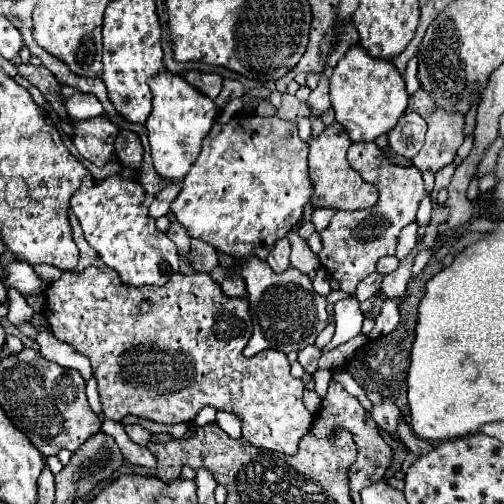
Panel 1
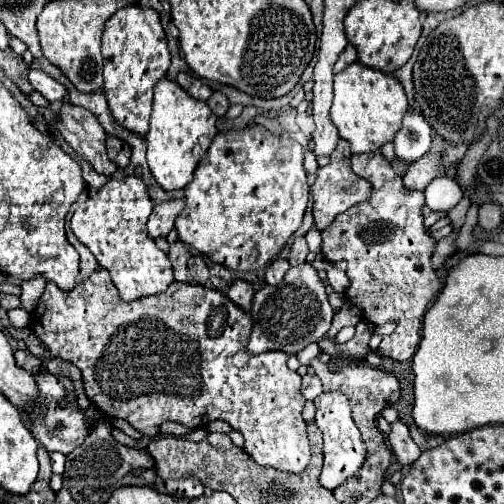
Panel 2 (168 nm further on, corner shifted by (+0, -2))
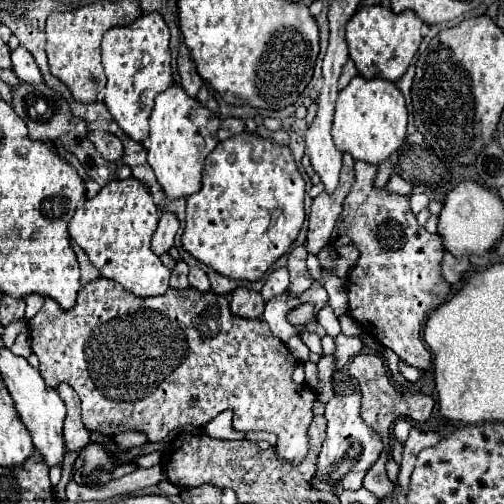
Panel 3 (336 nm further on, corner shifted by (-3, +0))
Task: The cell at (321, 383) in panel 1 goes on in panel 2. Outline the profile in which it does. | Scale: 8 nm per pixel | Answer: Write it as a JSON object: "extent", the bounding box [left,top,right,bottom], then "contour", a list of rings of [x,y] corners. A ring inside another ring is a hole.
{"extent":[314,391,366,491],"contour":[[[340,391],[322,393],[314,399],[314,403],[316,403],[316,423],[324,433],[324,465],[320,473],[320,485],[328,491],[334,491],[350,477],[358,475],[360,467],[366,461],[366,443],[362,441],[362,435],[352,419],[350,399],[344,393]]]}

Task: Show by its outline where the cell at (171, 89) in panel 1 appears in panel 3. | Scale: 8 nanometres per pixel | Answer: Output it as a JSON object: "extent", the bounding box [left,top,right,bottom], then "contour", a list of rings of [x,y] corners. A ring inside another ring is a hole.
{"extent":[147,85,221,199],"contour":[[[171,85],[155,97],[149,125],[151,131],[147,141],[147,159],[165,195],[169,199],[177,199],[197,193],[201,189],[203,161],[219,143],[217,129],[221,125],[221,119],[217,117],[217,113],[209,111],[197,99],[189,97],[179,85]]]}

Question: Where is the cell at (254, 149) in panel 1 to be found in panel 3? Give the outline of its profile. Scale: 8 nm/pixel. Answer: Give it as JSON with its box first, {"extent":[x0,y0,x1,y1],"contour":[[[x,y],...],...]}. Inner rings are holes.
{"extent":[181,131,305,281],"contour":[[[243,131],[243,133],[237,133],[225,141],[221,141],[211,153],[209,157],[205,159],[205,167],[203,167],[203,185],[201,185],[201,191],[199,193],[193,193],[187,197],[187,219],[185,219],[185,231],[181,235],[181,243],[185,247],[185,251],[189,251],[195,259],[199,259],[201,263],[213,267],[217,273],[225,275],[225,277],[231,277],[231,279],[247,279],[247,281],[257,281],[263,277],[263,273],[291,247],[291,243],[295,241],[295,237],[299,235],[301,227],[303,227],[303,221],[305,221],[305,203],[303,203],[303,197],[305,197],[305,181],[297,169],[297,163],[289,151],[287,145],[277,145],[273,143],[271,139],[265,139],[261,135],[255,135],[255,133],[249,133],[249,131]]]}

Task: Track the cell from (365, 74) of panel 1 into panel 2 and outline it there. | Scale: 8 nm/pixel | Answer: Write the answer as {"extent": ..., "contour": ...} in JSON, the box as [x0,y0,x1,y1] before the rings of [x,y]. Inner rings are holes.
{"extent":[330,61,408,153],"contour":[[[358,61],[334,77],[334,101],[330,119],[338,135],[350,143],[352,153],[372,153],[392,141],[408,111],[408,101],[398,79],[372,67],[362,67]]]}

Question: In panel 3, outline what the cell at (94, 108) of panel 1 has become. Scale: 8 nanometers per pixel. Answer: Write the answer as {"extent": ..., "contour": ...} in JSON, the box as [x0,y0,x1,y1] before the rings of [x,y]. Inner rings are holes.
{"extent":[11,45,45,83],"contour":[[[21,45],[11,53],[11,61],[13,61],[13,73],[23,79],[25,83],[45,83],[41,77],[41,69],[37,69],[37,63],[33,61],[31,53],[27,53]]]}

